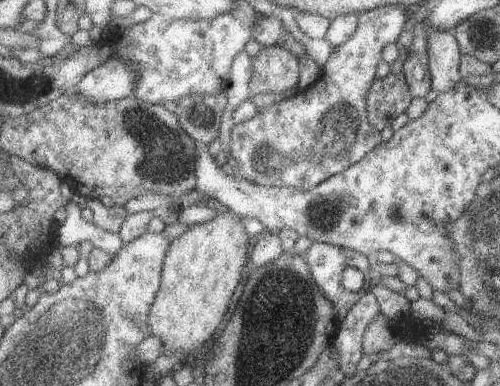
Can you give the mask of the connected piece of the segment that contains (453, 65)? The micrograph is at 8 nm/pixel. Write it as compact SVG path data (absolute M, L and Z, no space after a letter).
M426 28L429 71L432 79L432 89L437 93L451 91L461 77L459 63L461 54L455 37L455 28L447 31Z

